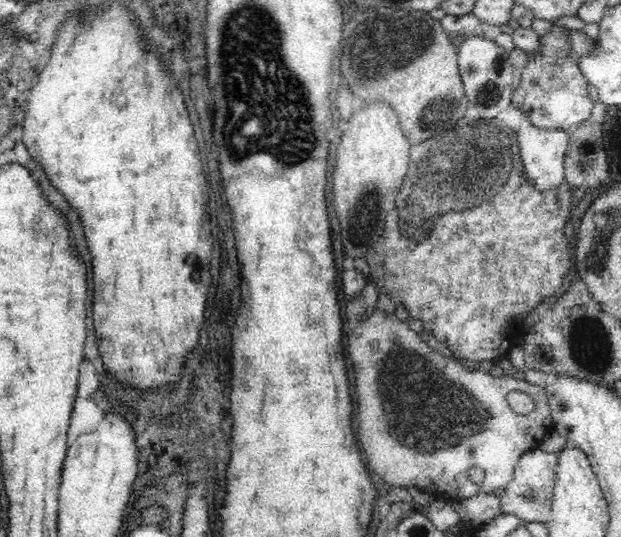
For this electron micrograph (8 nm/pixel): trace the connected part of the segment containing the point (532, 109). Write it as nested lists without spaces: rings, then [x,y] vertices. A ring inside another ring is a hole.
[[[552,25],[542,37],[538,37],[541,47],[528,54],[528,62],[520,71],[518,88],[512,91],[512,103],[520,110],[526,111],[528,118],[535,127],[545,129],[562,129],[571,134],[590,117],[595,104],[588,96],[587,81],[575,65],[578,56],[572,54],[567,27]]]

